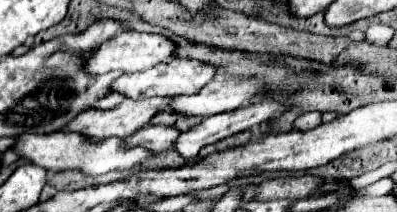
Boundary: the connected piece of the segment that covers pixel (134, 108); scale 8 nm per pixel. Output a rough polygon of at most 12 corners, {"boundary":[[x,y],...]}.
{"boundary":[[171,98],[123,100],[83,110],[65,130],[127,138]]}

